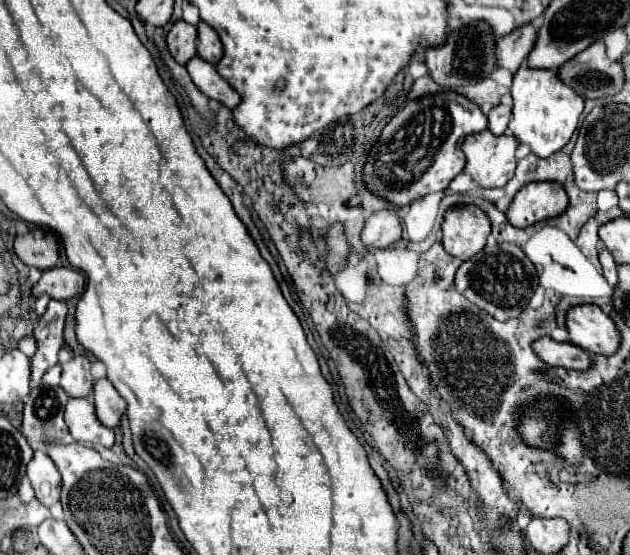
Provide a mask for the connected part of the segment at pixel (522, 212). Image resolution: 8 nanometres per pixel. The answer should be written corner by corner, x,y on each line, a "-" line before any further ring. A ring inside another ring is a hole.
535,182
523,186
511,200
505,216
511,226
527,228
545,218
559,216
569,204
565,190
557,182

